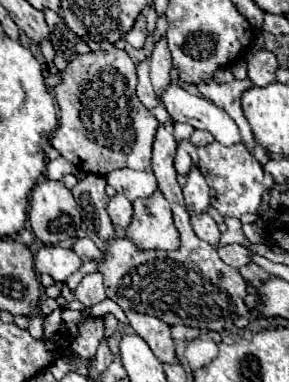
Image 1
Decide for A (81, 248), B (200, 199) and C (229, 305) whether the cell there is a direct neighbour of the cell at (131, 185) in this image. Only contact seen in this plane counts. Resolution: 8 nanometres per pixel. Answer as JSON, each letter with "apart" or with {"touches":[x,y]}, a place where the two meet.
{"A":"apart","B":"apart","C":{"touches":[155,179]}}

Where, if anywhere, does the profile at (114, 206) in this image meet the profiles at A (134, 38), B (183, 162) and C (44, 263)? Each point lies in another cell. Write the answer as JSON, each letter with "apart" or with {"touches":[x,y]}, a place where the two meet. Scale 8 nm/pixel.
{"A":"apart","B":"apart","C":"apart"}

